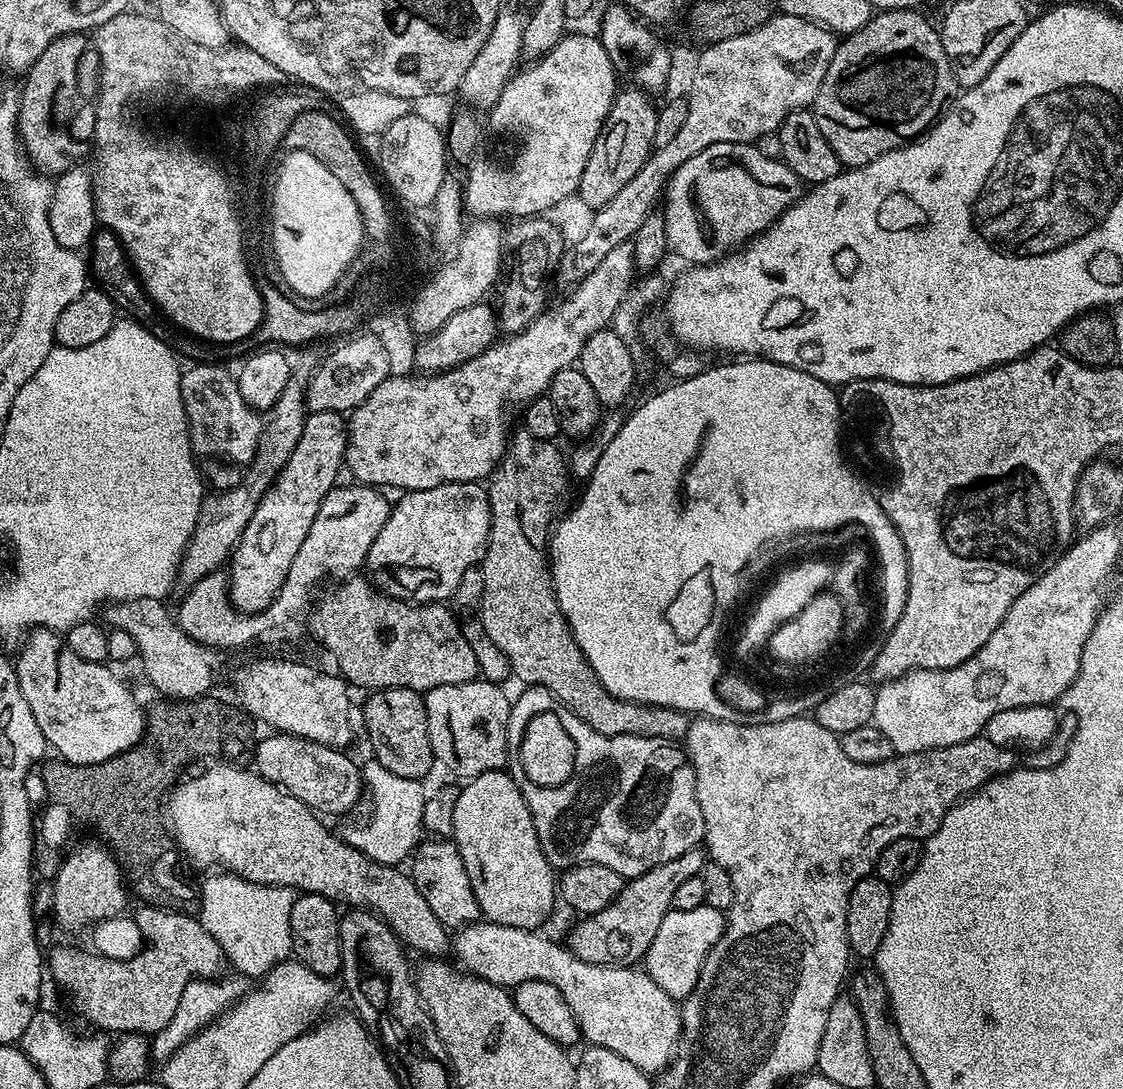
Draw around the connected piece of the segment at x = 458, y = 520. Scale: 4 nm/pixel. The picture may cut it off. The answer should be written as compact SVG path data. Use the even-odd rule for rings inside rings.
M480 482L470 484L443 484L442 486L434 486L430 490L404 492L401 497L401 500L397 504L395 501L391 505L388 517L386 518L386 526L382 526L382 530L378 530L378 538L374 538L374 542L368 551L366 568L367 571L372 571L372 576L370 575L371 583L377 589L387 593L389 597L411 602L416 606L451 601L452 595L458 590L458 582L462 582L462 574L466 574L466 570L477 567L483 561L484 551L488 549L488 539L490 538L490 502L488 501L487 487Z

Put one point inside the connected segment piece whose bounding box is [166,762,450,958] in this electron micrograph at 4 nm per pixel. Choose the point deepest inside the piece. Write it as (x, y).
(238, 820)

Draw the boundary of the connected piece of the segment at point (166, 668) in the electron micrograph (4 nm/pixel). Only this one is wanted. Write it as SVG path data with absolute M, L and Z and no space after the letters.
M154 598L113 600L102 608L103 623L109 629L126 630L134 638L138 664L144 667L148 680L169 701L198 700L213 691L220 676L221 653L214 648L194 642L176 623L173 613L168 613L167 603Z

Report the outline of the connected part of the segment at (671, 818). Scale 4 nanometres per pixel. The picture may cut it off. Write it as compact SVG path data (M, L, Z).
M535 686L523 690L517 700L515 697L511 701L506 768L530 810L542 854L546 854L553 869L597 864L631 878L686 854L703 841L702 806L698 806L694 770L683 747L641 736L598 734L555 700L550 690Z

